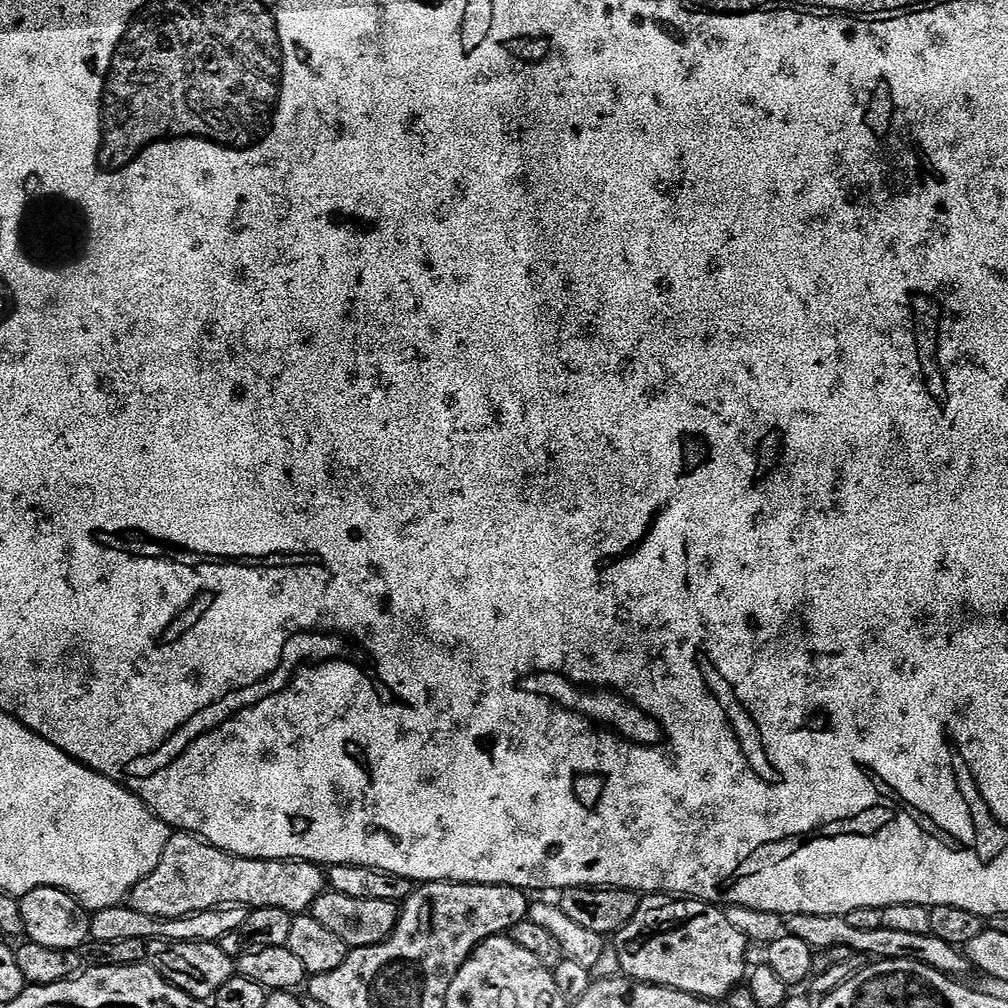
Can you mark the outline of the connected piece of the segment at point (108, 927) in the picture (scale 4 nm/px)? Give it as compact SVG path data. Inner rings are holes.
M119 904L101 912L91 913L91 939L95 942L123 942L125 938L142 938L149 942L154 940L219 942L226 934L238 930L242 922L246 922L248 913L249 909L243 906L221 906L205 912L196 912L193 916L183 916L177 920L155 920L152 916L138 914L138 910L134 910L131 906Z

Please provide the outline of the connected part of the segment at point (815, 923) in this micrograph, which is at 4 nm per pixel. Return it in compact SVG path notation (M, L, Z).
M798 914L789 916L786 920L787 935L794 938L802 938L806 946L814 950L829 950L834 946L850 946L857 954L869 952L872 958L886 960L913 960L922 962L934 970L944 972L953 978L964 978L967 972L973 971L973 966L968 961L967 955L957 945L950 942L942 942L932 934L905 934L898 930L879 928L878 930L858 930L850 926L850 922L843 916L823 916L822 914Z

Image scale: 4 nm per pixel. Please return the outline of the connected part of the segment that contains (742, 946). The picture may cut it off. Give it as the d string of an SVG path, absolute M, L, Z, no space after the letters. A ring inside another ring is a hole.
M648 894L643 897L628 925L615 933L614 945L621 963L621 973L632 980L647 984L661 984L686 994L701 996L707 1000L723 1001L734 989L745 983L749 971L748 947L750 941L727 918L723 907L706 900L673 898L668 894Z

